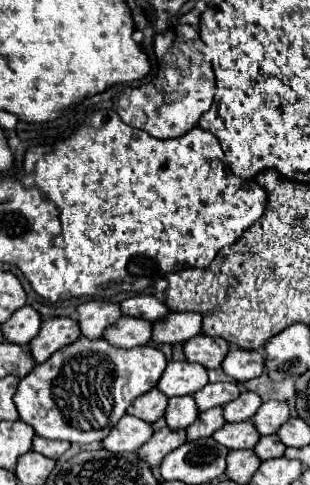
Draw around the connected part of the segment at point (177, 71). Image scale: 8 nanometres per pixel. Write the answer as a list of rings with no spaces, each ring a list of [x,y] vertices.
[[[176,25],[162,35],[154,37],[154,51],[160,63],[158,75],[142,87],[126,87],[114,97],[114,109],[124,123],[144,129],[156,139],[174,139],[186,135],[198,125],[202,113],[206,113],[214,99],[214,73],[206,45],[198,31],[190,25]]]

